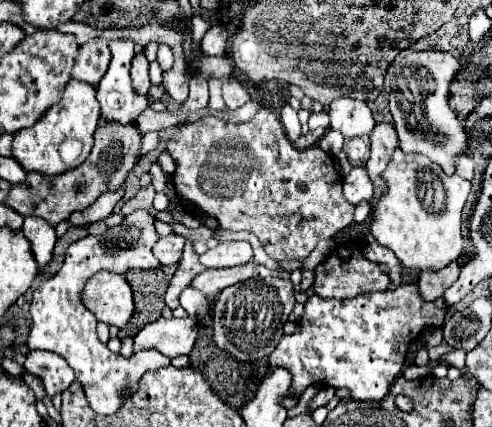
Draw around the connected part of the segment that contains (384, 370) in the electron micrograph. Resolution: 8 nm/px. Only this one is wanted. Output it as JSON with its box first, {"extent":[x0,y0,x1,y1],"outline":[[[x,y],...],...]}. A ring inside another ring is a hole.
{"extent":[270,284,446,400],"outline":[[[400,284],[394,290],[386,292],[370,292],[348,300],[328,300],[318,294],[310,296],[304,304],[306,312],[296,326],[296,332],[290,336],[282,336],[280,344],[270,356],[270,366],[284,366],[292,372],[294,382],[290,392],[302,394],[310,384],[332,386],[332,388],[348,388],[352,400],[382,400],[388,396],[392,382],[406,368],[406,352],[410,342],[428,326],[442,326],[446,320],[444,298],[436,302],[424,302],[418,292],[418,284]]]}

